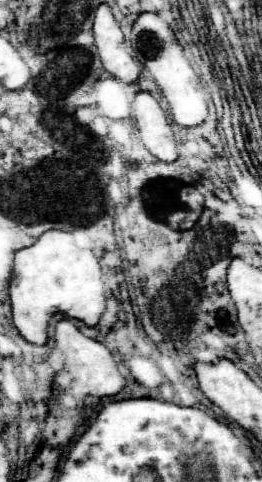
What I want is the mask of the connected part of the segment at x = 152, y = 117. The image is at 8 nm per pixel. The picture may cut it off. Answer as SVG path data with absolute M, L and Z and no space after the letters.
M140 91L134 101L134 117L146 149L160 161L172 163L178 157L172 125L160 103L146 91Z

